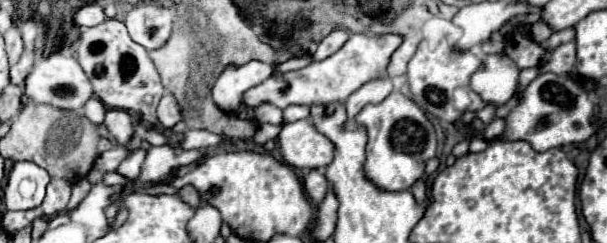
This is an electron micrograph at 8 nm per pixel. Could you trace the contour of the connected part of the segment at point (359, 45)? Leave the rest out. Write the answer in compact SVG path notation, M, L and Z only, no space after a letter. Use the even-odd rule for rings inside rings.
M353 33L337 53L327 57L327 61L311 63L309 67L299 69L299 71L271 75L263 83L259 83L259 87L251 87L251 91L245 91L243 103L253 109L263 103L271 103L279 109L287 109L289 105L343 103L355 89L359 89L367 81L373 81L387 73L391 55L399 49L401 43L403 43L403 35L399 35L399 33L383 33L383 35ZM369 59L373 59L373 61L369 61ZM369 63L373 63L371 73L369 73Z

